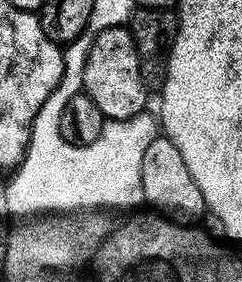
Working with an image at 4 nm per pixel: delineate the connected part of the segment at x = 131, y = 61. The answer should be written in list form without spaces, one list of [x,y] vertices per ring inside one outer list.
[[[129,27],[105,29],[92,42],[87,65],[84,66],[83,89],[92,98],[92,102],[100,106],[107,121],[130,120],[145,109],[142,107],[146,104],[148,85],[142,79],[140,62]]]

